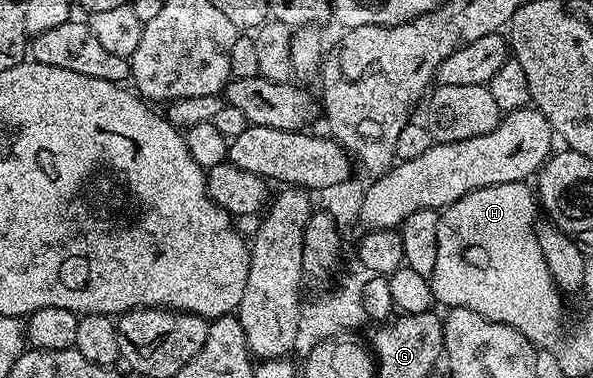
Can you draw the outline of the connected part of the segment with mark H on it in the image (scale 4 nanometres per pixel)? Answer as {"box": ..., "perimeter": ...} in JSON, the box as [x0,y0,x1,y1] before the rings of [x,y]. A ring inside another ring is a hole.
{"box":[430,182,564,347],"perimeter":[[[527,182],[518,183],[498,183],[493,187],[477,187],[475,191],[471,191],[469,195],[464,195],[458,201],[454,201],[449,207],[443,208],[440,224],[438,225],[438,261],[434,265],[430,276],[432,284],[432,293],[437,304],[448,303],[449,308],[453,307],[469,307],[474,309],[474,313],[478,313],[487,319],[493,319],[499,323],[510,325],[514,329],[518,329],[528,338],[533,345],[541,345],[552,347],[556,343],[556,338],[560,335],[560,318],[564,315],[564,307],[560,304],[562,291],[556,286],[555,280],[552,278],[550,269],[546,265],[546,257],[542,257],[542,245],[538,245],[538,237],[536,236],[537,216],[532,216],[532,203],[534,207],[534,195],[528,192]]]}

